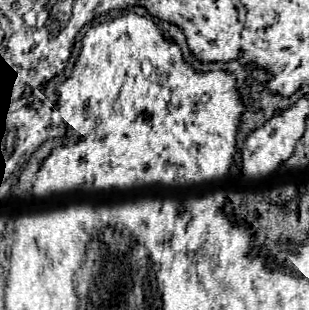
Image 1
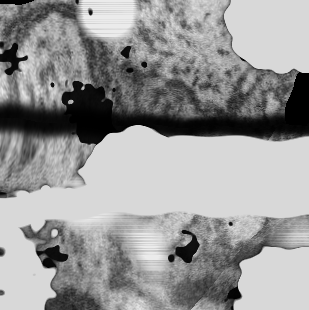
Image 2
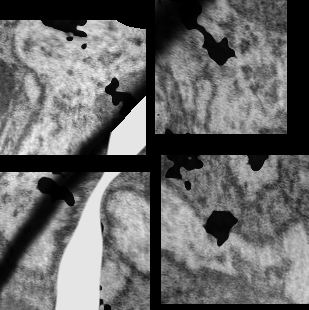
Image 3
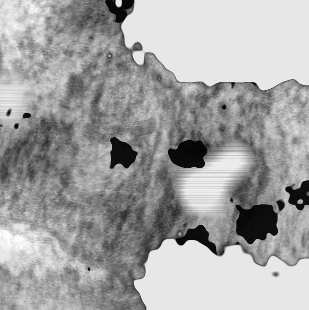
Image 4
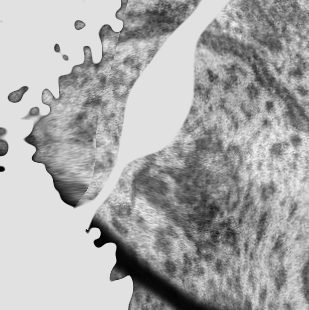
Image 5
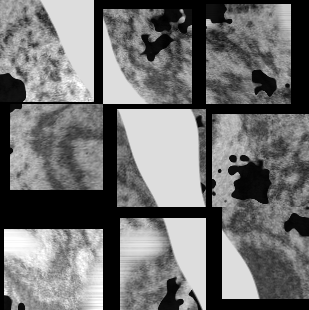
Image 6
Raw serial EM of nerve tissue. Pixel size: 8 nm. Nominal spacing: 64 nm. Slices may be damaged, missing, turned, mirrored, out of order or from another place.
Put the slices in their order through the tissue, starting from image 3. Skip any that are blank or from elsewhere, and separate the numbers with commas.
3, 4, 6, 2, 1, 5

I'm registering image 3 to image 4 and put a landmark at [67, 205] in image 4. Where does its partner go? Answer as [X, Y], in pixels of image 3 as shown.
[272, 186]

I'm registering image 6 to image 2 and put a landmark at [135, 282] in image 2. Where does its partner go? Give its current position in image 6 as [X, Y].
[146, 276]

